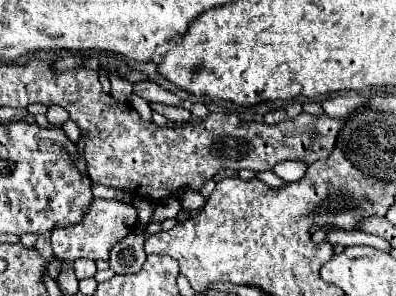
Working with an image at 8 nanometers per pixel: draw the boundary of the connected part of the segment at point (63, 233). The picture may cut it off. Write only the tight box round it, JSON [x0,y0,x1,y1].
[51,199,137,263]

